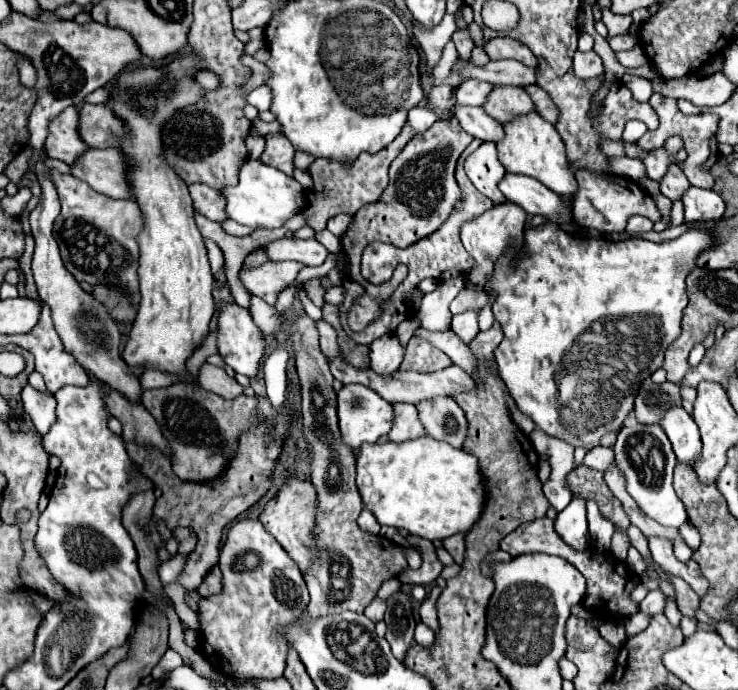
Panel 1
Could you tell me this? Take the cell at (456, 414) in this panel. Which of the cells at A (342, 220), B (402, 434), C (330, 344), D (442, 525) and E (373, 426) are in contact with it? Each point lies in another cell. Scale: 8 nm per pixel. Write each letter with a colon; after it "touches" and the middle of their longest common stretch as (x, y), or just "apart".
A: apart
B: touches (420, 420)
C: touches (433, 397)
D: touches (444, 441)
E: apart

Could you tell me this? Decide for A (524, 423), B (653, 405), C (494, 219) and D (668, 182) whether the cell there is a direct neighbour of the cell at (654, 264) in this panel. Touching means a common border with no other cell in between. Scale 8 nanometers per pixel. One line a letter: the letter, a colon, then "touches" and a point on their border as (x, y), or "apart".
A: touches (518, 409)
B: touches (637, 392)
C: touches (507, 252)
D: apart

